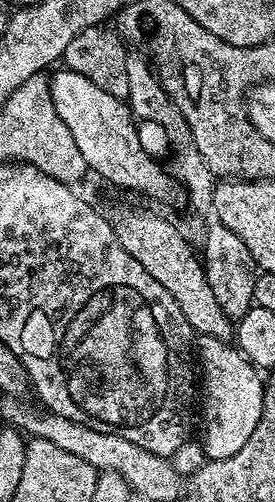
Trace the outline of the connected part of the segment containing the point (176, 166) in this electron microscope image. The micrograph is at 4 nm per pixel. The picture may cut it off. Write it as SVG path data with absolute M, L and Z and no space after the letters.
M135 53L129 55L127 85L129 86L127 102L134 120L140 121L142 124L144 124L143 122L154 123L155 126L165 130L166 137L173 142L173 156L170 157L169 164L167 163L172 178L176 182L178 179L185 186L185 191L189 194L189 203L195 210L208 212L212 205L215 177L207 169L199 149L195 149L195 141L191 137L191 129L187 125L187 121L182 117L181 110L173 104L169 94L161 88L161 81L157 78L148 58L145 60L143 56L135 55Z

